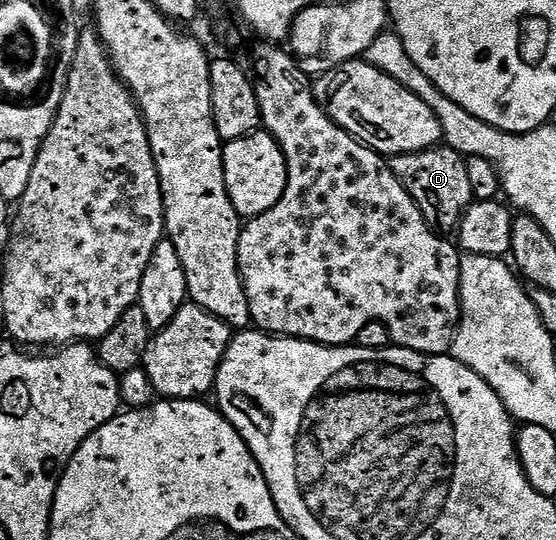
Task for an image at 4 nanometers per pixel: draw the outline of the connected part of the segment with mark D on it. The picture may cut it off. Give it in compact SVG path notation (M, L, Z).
M448 147L424 149L422 153L406 153L392 158L393 174L405 185L413 202L434 231L449 235L460 226L461 217L475 198L472 193L468 163L461 154Z

